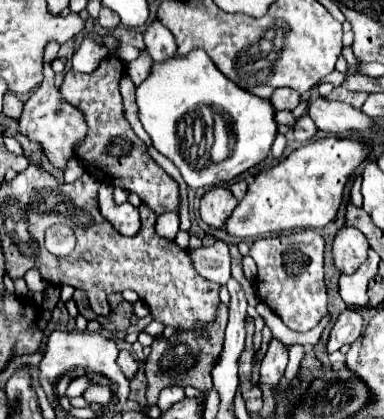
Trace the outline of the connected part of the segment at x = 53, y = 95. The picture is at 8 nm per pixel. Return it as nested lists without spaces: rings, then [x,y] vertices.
[[[44,62],[44,80],[40,88],[24,104],[22,118],[18,120],[18,130],[20,134],[26,134],[30,140],[40,142],[44,156],[50,160],[54,168],[66,170],[68,162],[76,158],[76,146],[86,136],[86,120],[84,120],[84,114],[76,106],[62,100],[60,90],[54,86],[54,70],[50,62]]]

